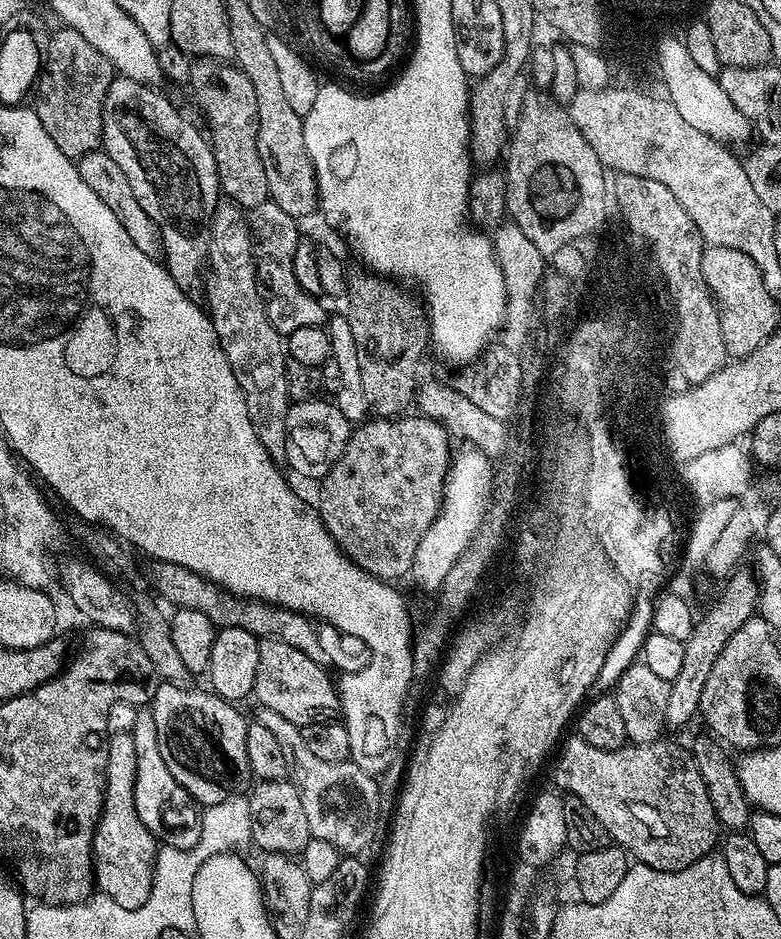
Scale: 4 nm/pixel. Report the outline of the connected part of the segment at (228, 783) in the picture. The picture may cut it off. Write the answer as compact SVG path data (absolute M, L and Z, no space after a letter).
M157 683L156 693L150 705L154 714L154 726L158 729L158 750L174 778L192 796L197 805L207 806L226 802L231 796L245 795L253 787L250 758L246 754L246 734L249 721L239 712L237 705L224 700L211 690L185 686L183 683Z

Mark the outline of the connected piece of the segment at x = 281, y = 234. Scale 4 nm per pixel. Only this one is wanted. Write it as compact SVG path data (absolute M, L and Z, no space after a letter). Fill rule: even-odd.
M270 198L263 200L258 206L247 209L247 222L255 245L256 269L259 281L266 293L264 301L270 322L283 334L302 330L302 326L321 326L325 323L324 308L317 297L311 296L298 284L294 276L294 250L296 240L301 235L297 217L286 214L282 206L278 206Z

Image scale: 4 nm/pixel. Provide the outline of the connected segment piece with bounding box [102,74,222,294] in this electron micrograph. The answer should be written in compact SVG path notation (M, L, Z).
M113 75L110 90L106 90L106 102L102 122L104 123L103 151L118 162L134 198L138 198L142 210L158 222L164 239L164 260L169 274L178 282L182 291L196 294L202 288L202 273L208 264L208 243L211 241L212 216L216 205L222 200L220 179L216 173L216 163L212 145L200 132L163 96L155 92L155 87L134 82L134 78Z

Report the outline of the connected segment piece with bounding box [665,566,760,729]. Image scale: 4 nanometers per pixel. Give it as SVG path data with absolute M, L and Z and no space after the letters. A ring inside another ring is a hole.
M737 567L723 581L724 589L720 597L709 606L696 622L692 637L684 641L686 655L683 658L678 678L674 678L670 686L670 698L666 705L665 725L669 729L680 728L688 724L700 711L702 690L706 690L706 682L710 679L710 670L714 670L714 662L718 662L718 654L722 654L722 646L734 638L734 630L738 630L751 616L757 615L760 602L760 585L753 573ZM725 583L725 584L724 584Z

